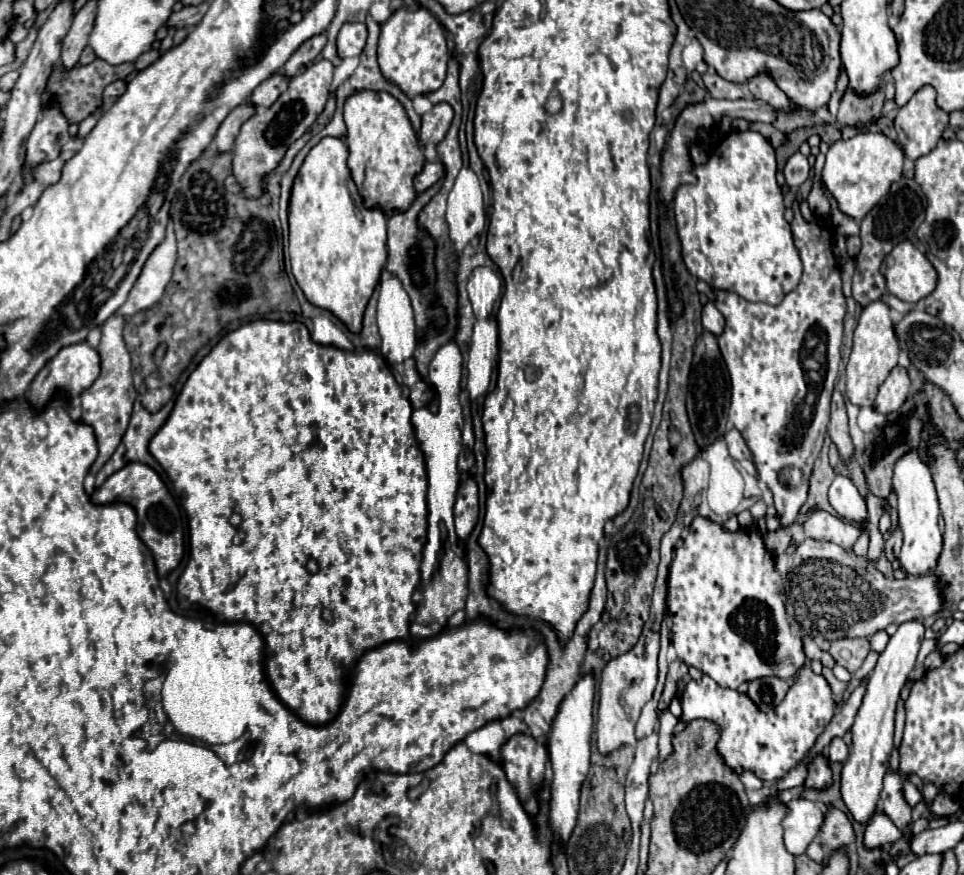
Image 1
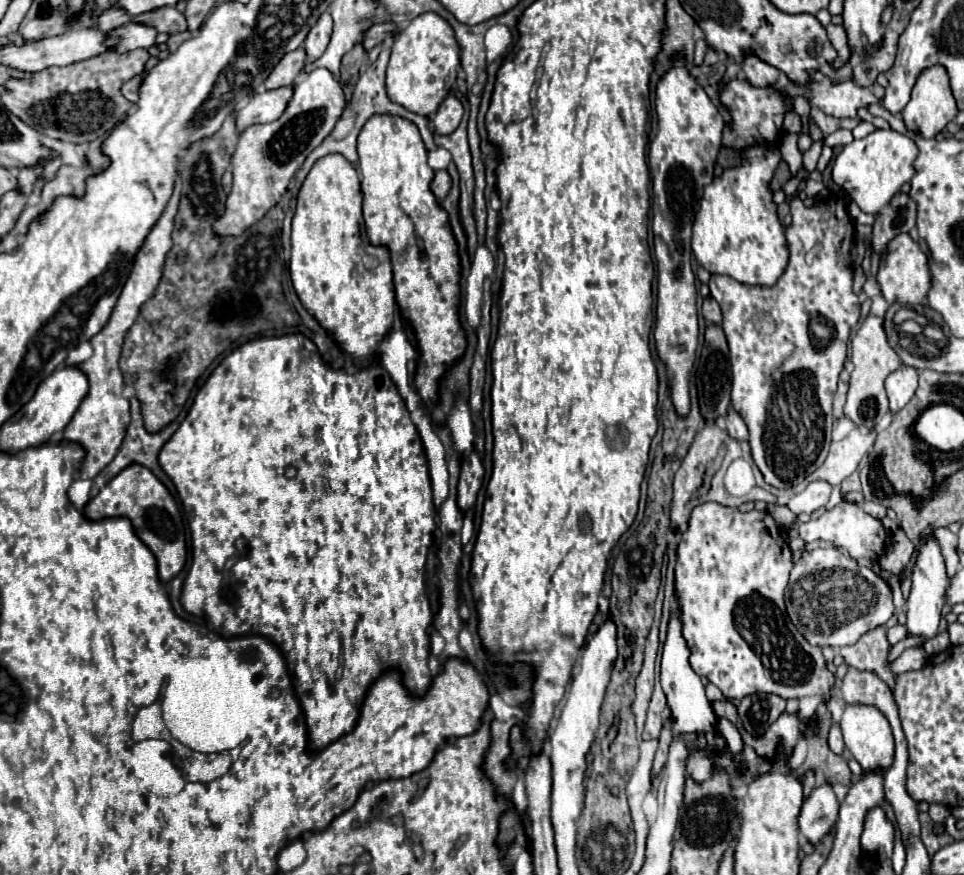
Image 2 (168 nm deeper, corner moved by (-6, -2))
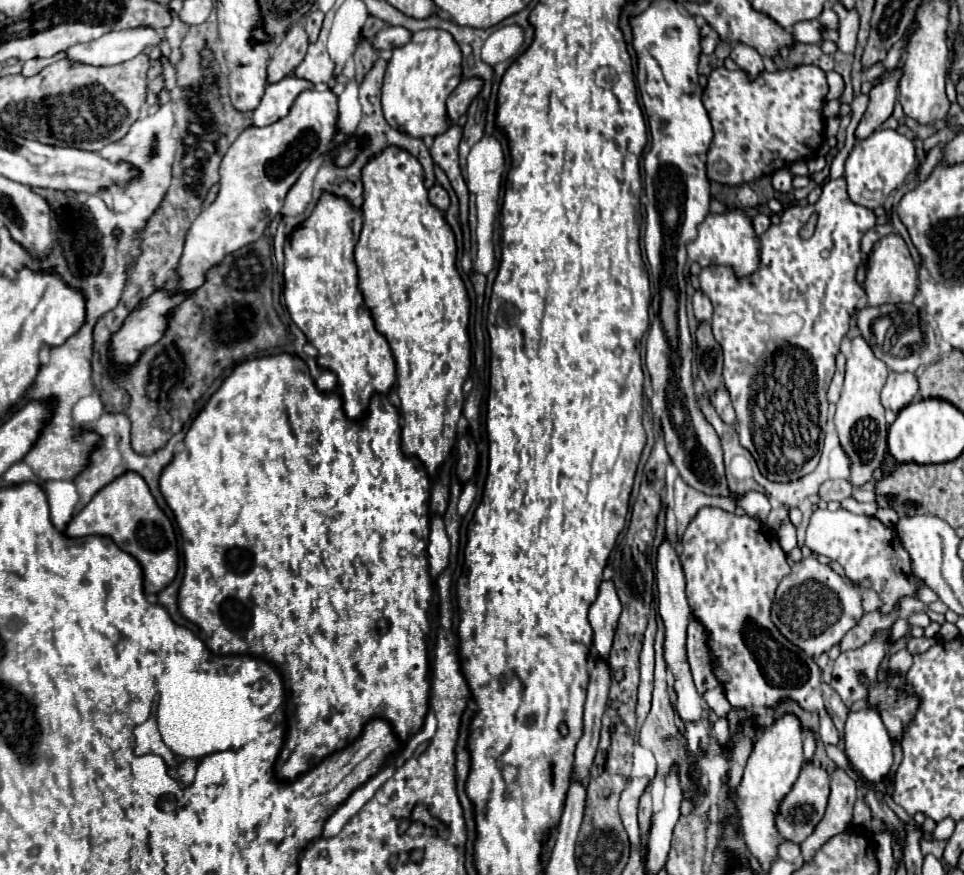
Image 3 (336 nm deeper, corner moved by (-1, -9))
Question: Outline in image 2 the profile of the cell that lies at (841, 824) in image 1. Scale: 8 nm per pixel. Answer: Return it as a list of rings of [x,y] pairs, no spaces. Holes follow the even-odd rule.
[[[823,785],[813,789],[809,799],[805,799],[803,809],[799,813],[799,831],[813,843],[819,845],[839,819],[839,801],[831,789],[831,785]]]

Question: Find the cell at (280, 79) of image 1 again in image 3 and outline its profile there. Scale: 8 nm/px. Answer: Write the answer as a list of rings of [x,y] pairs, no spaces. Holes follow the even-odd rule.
[[[302,18],[290,26],[290,32],[286,32],[284,40],[274,48],[268,60],[268,82],[272,84],[292,74],[294,68],[304,60],[308,44],[310,42],[308,42],[308,36],[304,30],[304,18]]]

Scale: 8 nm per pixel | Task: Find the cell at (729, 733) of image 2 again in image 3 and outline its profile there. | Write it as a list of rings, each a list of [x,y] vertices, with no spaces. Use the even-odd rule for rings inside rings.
[[[720,682],[714,690],[706,690],[706,692],[704,692],[704,700],[706,700],[708,708],[710,708],[712,712],[716,712],[718,716],[726,716],[726,712],[730,712],[730,710],[732,710],[730,702],[726,700],[724,684],[722,684],[722,682]]]

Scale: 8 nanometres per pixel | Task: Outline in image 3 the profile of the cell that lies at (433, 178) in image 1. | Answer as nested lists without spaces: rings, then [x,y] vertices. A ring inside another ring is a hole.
[[[434,184],[432,188],[430,188],[430,202],[440,210],[440,212],[446,212],[448,210],[448,206],[450,206],[450,198],[448,198],[448,194],[446,194],[446,190],[440,186],[440,184]]]

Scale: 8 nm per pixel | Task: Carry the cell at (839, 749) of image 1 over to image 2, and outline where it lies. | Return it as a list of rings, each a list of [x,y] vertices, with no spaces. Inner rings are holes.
[[[833,725],[831,731],[829,731],[829,747],[837,755],[843,755],[843,751],[845,751],[845,741],[843,741],[843,735],[841,735],[839,725]]]

